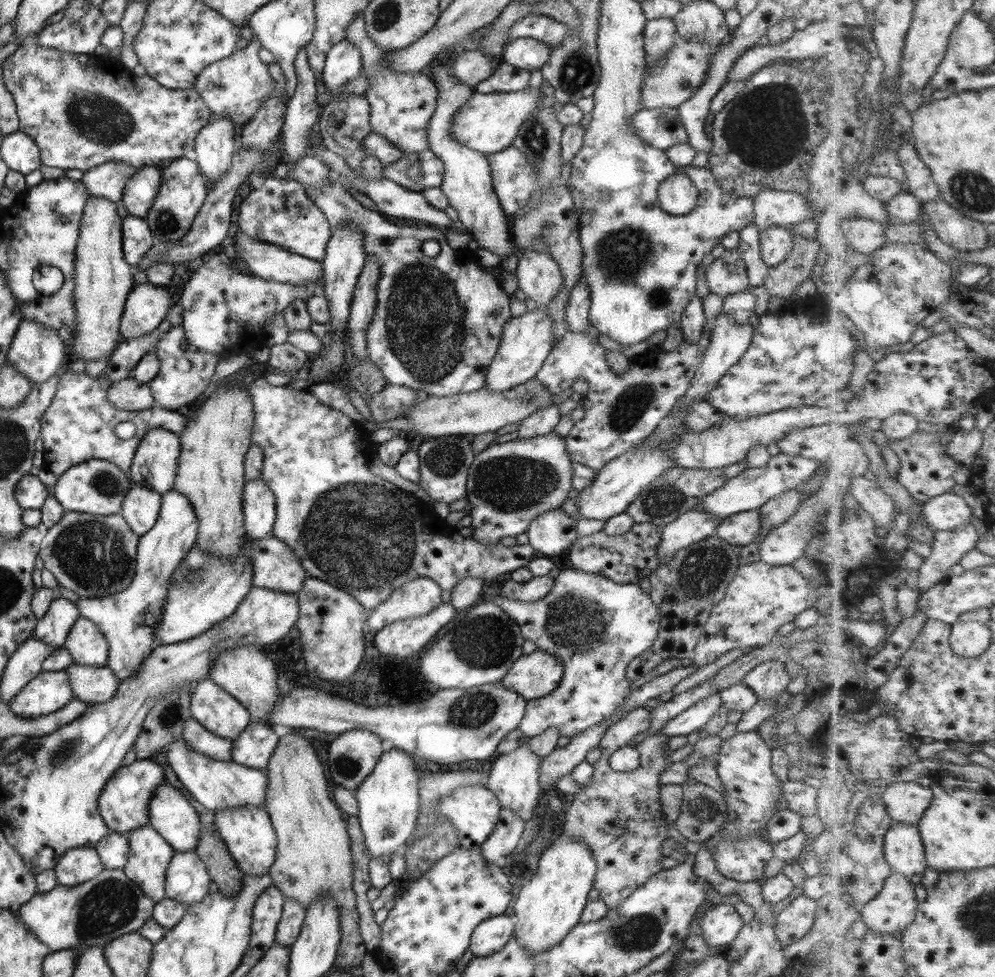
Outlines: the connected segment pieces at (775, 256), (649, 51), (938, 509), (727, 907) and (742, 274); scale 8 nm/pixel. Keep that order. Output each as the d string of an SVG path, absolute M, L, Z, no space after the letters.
M771 226L758 231L758 243L761 260L770 268L786 263L788 252L792 247L789 229Z
M672 18L646 19L642 30L646 66L664 58L676 40L676 26Z
M957 494L934 496L922 506L922 515L930 528L937 531L953 530L969 523L973 510L965 499Z
M728 902L714 904L699 921L702 941L709 947L719 949L731 943L742 925L739 915Z
M736 249L725 250L721 258L713 259L705 268L705 278L710 293L721 299L749 290L746 268Z

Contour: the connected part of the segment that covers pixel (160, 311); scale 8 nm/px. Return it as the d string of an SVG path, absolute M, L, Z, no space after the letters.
M134 284L127 295L119 322L121 340L149 335L165 319L171 294L167 286Z

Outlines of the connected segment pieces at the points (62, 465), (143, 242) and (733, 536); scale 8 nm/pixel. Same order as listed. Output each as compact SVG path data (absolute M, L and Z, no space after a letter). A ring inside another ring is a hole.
M66 371L59 377L50 405L42 414L39 432L39 438L43 441L43 468L55 478L59 478L70 466L87 462L91 457L106 459L127 474L134 452L147 431L161 428L177 436L183 432L189 419L175 410L153 406L145 410L124 411L111 406L106 397L110 385L111 382L100 376L91 377L84 372ZM126 420L135 425L135 434L129 440L120 440L115 436L114 428L119 422Z
M129 214L122 218L121 234L123 258L132 266L145 256L149 247L155 242L144 219Z
M743 511L720 519L714 534L732 547L741 548L755 540L760 528L758 511Z

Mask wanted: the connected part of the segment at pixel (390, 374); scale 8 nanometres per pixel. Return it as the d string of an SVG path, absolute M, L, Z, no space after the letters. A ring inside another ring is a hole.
M335 181L321 188L307 187L307 194L327 219L331 231L338 226L354 224L362 234L363 252L376 260L376 306L373 319L365 331L365 354L367 360L381 371L385 380L395 386L413 389L422 396L447 397L483 388L484 376L496 354L503 326L510 318L510 298L495 277L483 271L475 254L467 249L467 260L459 264L458 252L451 249L449 254L444 230L428 225L408 227L391 223L378 211L363 207ZM424 240L436 240L439 243L440 251L434 257L425 256L419 249Z

